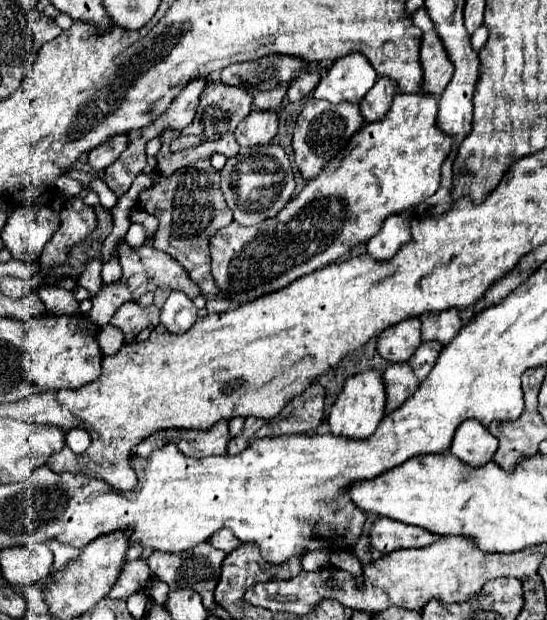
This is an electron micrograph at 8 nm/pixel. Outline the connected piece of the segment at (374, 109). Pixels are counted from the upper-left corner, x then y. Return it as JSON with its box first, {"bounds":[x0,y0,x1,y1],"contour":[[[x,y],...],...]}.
{"bounds":[360,78,396,122],"contour":[[[378,78],[378,82],[372,86],[370,94],[360,102],[360,112],[366,122],[374,122],[386,116],[386,110],[390,110],[392,96],[396,92],[396,82],[390,78]]]}

